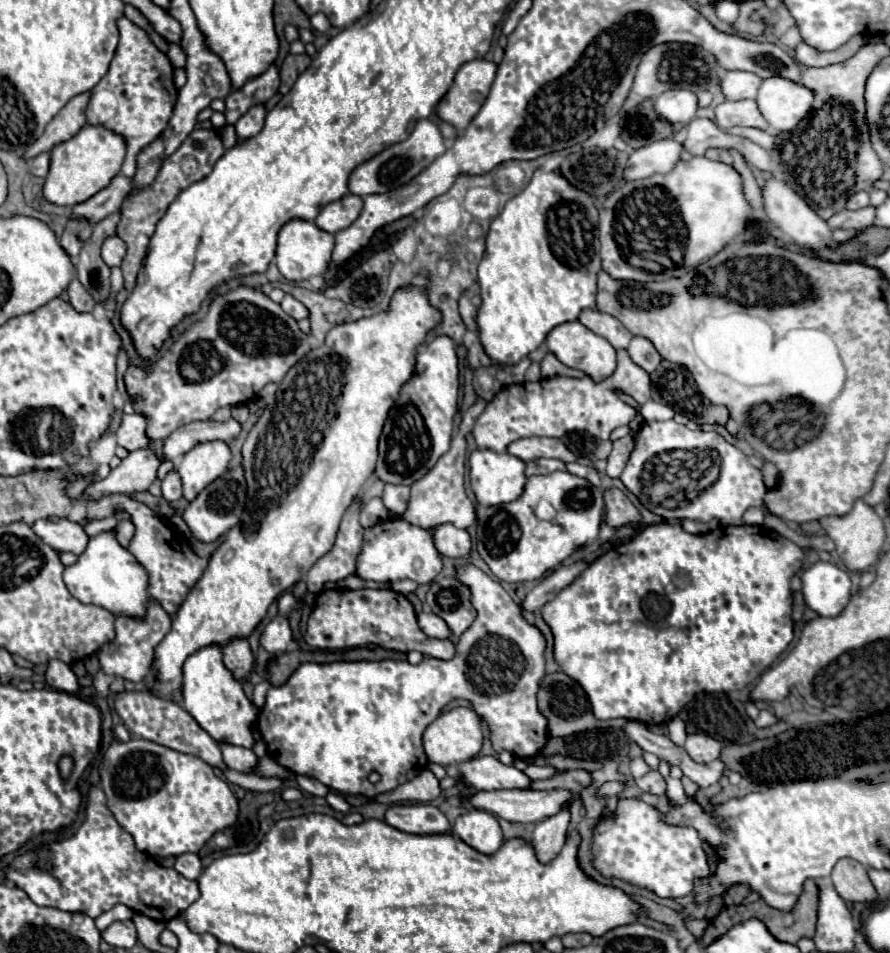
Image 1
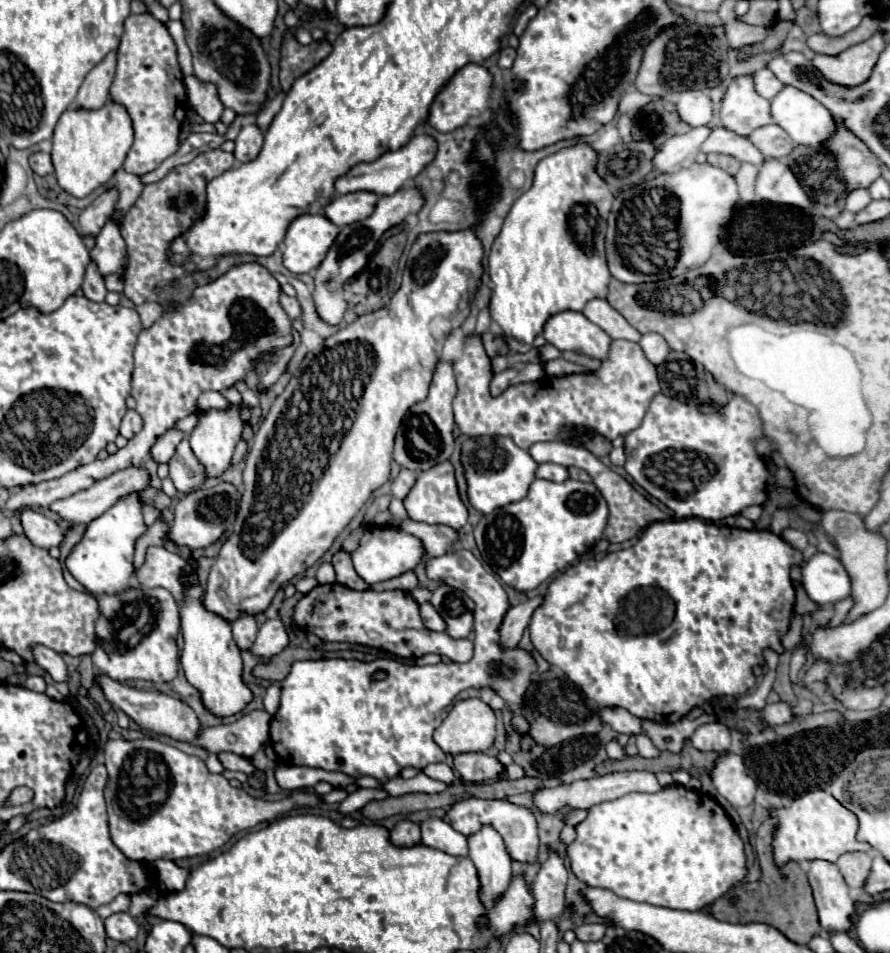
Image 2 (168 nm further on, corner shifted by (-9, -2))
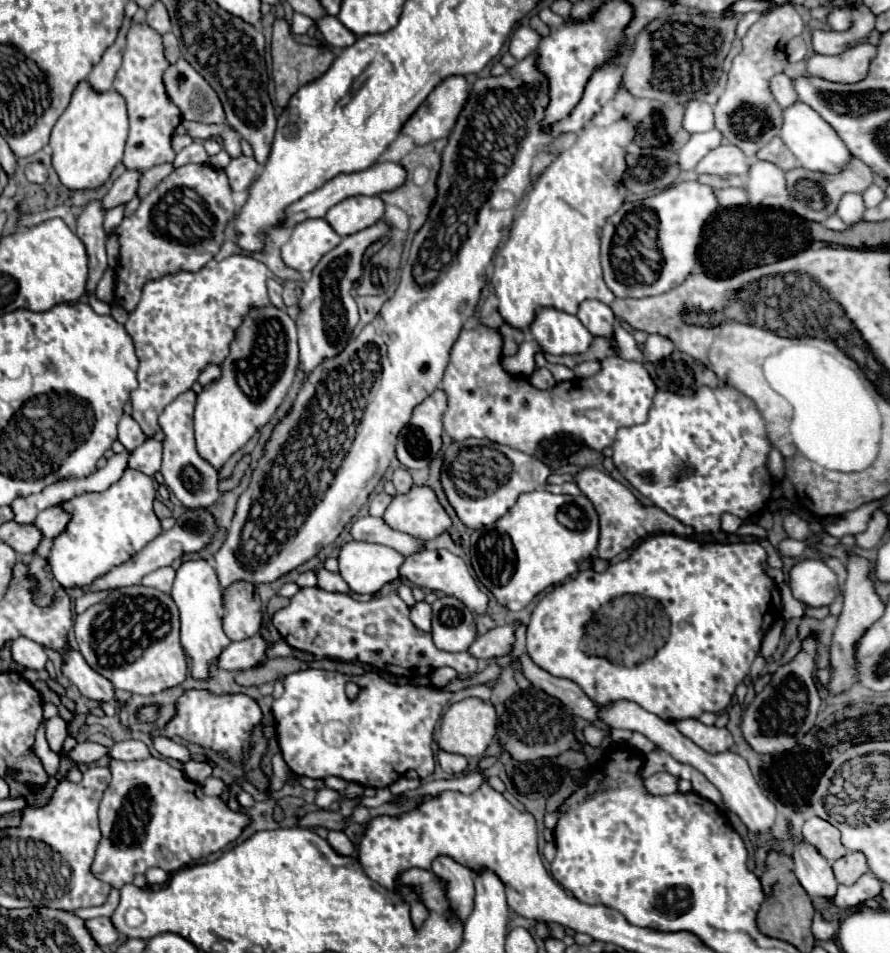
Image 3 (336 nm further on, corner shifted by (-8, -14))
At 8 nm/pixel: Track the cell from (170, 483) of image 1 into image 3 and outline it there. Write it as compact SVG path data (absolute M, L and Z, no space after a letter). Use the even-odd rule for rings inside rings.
M189 390L185 394L181 394L173 404L169 404L159 418L161 430L165 432L161 474L165 478L165 486L181 500L183 506L187 506L187 508L207 508L207 506L211 506L219 500L221 490L219 490L217 470L211 464L203 462L203 458L199 458L199 454L197 454L193 428L195 400L197 400L195 392Z

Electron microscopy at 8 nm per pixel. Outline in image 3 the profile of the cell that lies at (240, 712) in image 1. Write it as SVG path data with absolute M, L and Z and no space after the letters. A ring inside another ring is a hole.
M207 560L183 562L177 570L171 598L175 600L181 614L181 646L189 656L191 676L195 680L209 680L217 658L231 644L223 632L223 596L213 566Z

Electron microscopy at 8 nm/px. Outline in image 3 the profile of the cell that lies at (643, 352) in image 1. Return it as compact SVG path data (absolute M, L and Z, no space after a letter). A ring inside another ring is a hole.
M651 334L645 342L645 348L643 348L643 356L645 356L645 362L661 362L663 358L669 358L673 352L673 344L669 338L663 338L663 336L657 336L657 334Z

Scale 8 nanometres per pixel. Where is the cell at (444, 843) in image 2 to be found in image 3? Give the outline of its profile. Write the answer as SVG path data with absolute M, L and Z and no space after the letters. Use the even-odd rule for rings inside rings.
M437 856L431 870L447 882L451 910L465 920L473 910L473 872L449 856Z

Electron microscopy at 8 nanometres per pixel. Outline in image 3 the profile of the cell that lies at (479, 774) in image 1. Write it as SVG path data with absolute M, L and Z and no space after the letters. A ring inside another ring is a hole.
M439 750L437 760L439 760L441 768L443 768L449 776L459 776L459 774L463 774L463 772L467 770L467 766L469 766L469 762L467 762L465 756L449 754L449 752L443 752L443 750Z

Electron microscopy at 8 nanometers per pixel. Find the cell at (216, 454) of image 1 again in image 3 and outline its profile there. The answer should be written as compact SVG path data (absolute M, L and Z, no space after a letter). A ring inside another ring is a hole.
M267 306L263 310L251 310L245 318L235 342L231 344L231 354L221 366L223 376L205 386L197 396L197 452L215 470L221 470L223 464L249 442L259 426L273 418L295 378L299 364L297 348L297 326L285 310Z

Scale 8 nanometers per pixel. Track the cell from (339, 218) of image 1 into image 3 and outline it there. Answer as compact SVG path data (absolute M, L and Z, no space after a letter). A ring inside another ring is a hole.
M355 196L335 204L327 212L325 220L339 236L349 236L363 228L373 226L383 218L383 214L385 214L385 204L381 202L381 198Z

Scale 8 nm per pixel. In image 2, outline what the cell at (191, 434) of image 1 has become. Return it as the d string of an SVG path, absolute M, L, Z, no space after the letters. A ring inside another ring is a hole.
M174 428L168 430L168 432L164 432L160 438L156 438L156 442L154 442L152 450L150 450L150 456L152 456L156 462L168 462L168 460L174 456L176 446L178 446L178 442L182 440L182 436L184 436L184 432L174 430Z

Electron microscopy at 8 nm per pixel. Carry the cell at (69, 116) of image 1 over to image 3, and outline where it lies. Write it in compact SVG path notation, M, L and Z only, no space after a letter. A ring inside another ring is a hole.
M125 18L125 24L115 40L113 46L107 48L107 52L103 54L101 62L91 70L91 74L87 76L87 82L91 84L91 88L99 94L103 92L109 92L111 86L113 86L113 78L121 66L121 58L123 58L123 48L125 48L125 32L127 32L127 26L129 26L129 20Z

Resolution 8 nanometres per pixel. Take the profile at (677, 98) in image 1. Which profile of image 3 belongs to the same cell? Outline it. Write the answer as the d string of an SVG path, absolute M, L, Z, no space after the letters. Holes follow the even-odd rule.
M689 102L685 108L685 116L683 116L683 128L689 134L697 134L697 132L707 132L713 130L713 106L705 104L705 102Z

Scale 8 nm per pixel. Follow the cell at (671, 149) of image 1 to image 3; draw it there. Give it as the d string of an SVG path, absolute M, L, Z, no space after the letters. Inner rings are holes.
M709 130L709 132L703 132L703 134L693 134L689 138L689 142L679 148L677 152L677 166L679 170L685 174L689 170L693 170L697 166L697 162L709 152L713 150L715 146L721 144L721 134L719 130Z

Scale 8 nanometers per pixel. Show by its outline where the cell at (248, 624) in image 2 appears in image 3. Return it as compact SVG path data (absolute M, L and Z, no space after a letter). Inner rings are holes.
M235 582L223 592L225 616L223 630L229 640L241 642L259 632L261 626L261 600L255 586L247 582Z

